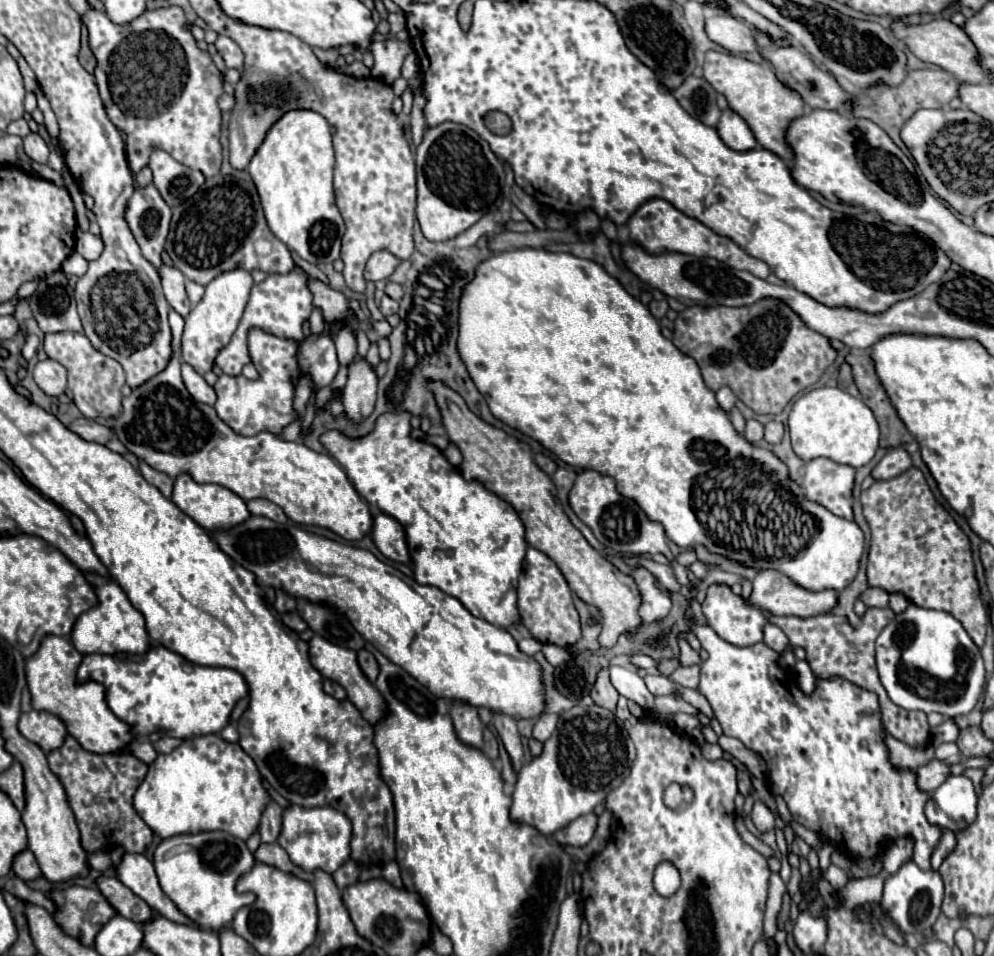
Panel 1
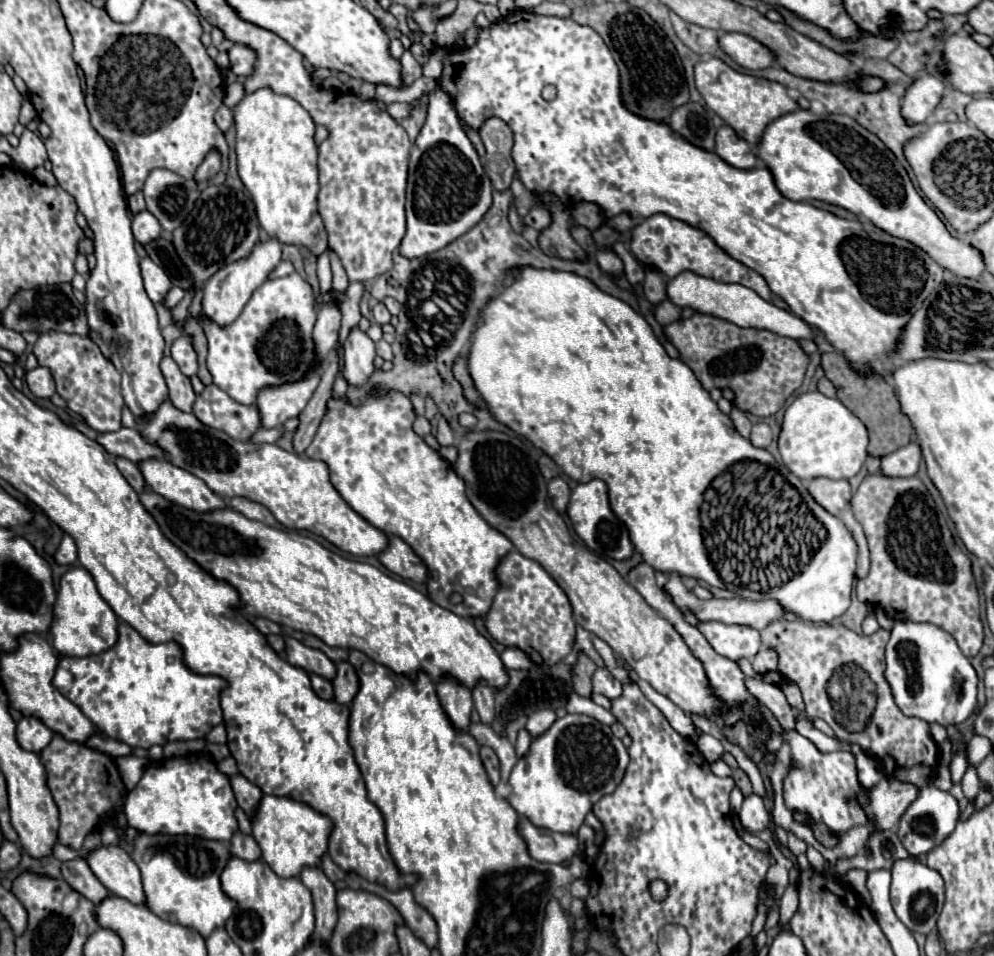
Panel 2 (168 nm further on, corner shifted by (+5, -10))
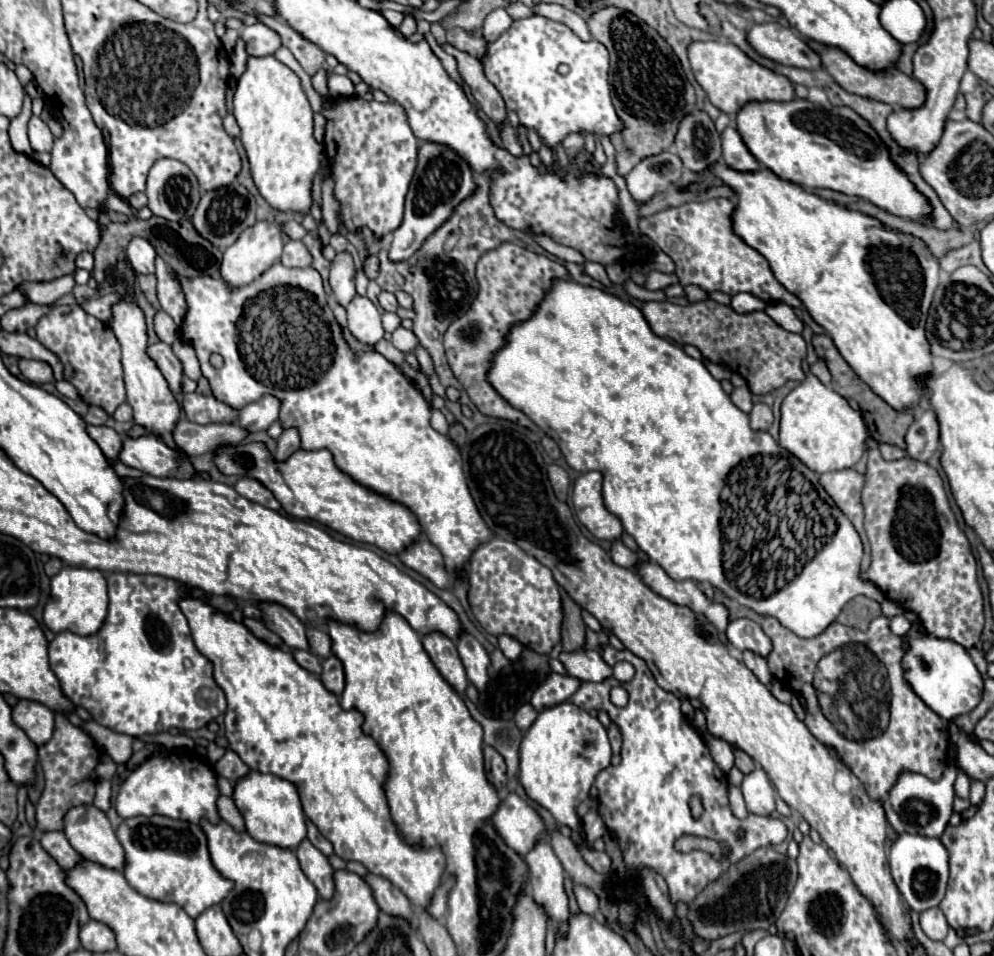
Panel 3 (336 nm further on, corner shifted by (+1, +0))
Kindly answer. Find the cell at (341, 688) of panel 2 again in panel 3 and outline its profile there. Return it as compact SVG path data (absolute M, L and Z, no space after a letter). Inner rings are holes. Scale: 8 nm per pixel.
M329 657L321 663L321 683L335 695L341 695L343 693L343 687L345 687L345 675L343 675L343 665L337 657Z

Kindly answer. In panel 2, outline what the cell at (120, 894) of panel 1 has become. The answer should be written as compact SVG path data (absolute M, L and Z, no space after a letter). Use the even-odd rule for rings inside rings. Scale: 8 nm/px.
M75 859L75 861L67 861L61 867L63 871L63 879L81 895L85 895L91 903L99 905L101 901L105 901L107 897L111 897L111 891L105 891L105 885L93 875L93 871L89 869L85 859Z

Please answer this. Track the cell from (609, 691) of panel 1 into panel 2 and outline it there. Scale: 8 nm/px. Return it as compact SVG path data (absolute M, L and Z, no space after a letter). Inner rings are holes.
M581 655L573 667L573 687L575 687L577 695L591 697L591 693L593 693L593 671L597 671L597 665L587 655Z

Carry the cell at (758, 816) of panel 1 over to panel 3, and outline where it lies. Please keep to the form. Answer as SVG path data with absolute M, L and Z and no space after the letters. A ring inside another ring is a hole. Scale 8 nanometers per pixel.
M757 767L757 769L753 769L753 773L745 775L745 779L741 783L741 791L743 791L749 813L771 815L775 811L775 791L773 791L773 785L771 785L767 773L761 767Z

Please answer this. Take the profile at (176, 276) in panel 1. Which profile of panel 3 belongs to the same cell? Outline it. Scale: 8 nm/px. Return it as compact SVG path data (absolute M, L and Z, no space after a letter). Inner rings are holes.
M133 237L129 241L127 257L137 273L155 273L155 249L143 237Z

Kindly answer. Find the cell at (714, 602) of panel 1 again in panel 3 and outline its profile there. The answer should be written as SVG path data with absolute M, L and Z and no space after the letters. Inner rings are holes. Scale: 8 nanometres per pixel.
M735 619L727 625L727 641L737 647L739 651L753 651L761 657L767 657L773 649L769 637L763 633L763 629L759 627L759 623L751 621L751 619Z

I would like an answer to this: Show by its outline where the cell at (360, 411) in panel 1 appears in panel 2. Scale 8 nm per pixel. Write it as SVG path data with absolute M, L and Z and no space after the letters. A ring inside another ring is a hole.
M355 327L343 345L343 377L347 385L361 387L375 371L375 343Z

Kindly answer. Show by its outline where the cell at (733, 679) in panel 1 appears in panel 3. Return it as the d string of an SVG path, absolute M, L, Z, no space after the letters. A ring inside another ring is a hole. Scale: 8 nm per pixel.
M615 539L615 541L611 543L611 559L613 559L617 565L627 567L627 569L635 569L635 565L639 563L639 557L637 557L631 549L627 549L619 539Z

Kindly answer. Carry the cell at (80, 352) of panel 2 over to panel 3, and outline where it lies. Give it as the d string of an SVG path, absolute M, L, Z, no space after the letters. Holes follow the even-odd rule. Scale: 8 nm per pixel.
M59 305L37 321L35 331L37 341L59 357L65 367L65 379L77 387L79 397L85 403L103 407L109 415L113 415L113 411L125 403L121 347L109 325L89 317L89 313L85 313L79 305Z

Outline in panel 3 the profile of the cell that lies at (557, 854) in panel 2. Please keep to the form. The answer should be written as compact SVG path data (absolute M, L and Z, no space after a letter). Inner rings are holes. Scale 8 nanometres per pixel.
M507 793L501 799L501 805L491 817L491 823L501 839L519 855L525 855L537 843L537 839L545 835L545 825L537 811L515 793Z

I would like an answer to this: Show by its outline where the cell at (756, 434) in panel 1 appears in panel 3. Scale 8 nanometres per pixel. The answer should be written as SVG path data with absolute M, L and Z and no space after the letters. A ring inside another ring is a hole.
M735 387L733 393L731 393L731 401L733 401L741 411L745 411L745 413L749 413L751 407L753 407L751 397L753 397L753 395L751 395L751 391L749 391L747 387Z

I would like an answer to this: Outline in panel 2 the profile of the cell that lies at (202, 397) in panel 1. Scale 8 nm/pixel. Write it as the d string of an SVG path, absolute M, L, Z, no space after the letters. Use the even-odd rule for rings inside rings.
M163 357L163 361L161 361L161 371L163 371L165 381L167 381L167 387L169 387L169 399L171 399L171 403L173 403L179 411L191 413L197 395L195 395L195 391L193 391L193 387L191 387L189 377L185 377L185 375L181 373L181 369L177 367L177 363L175 363L171 357Z

